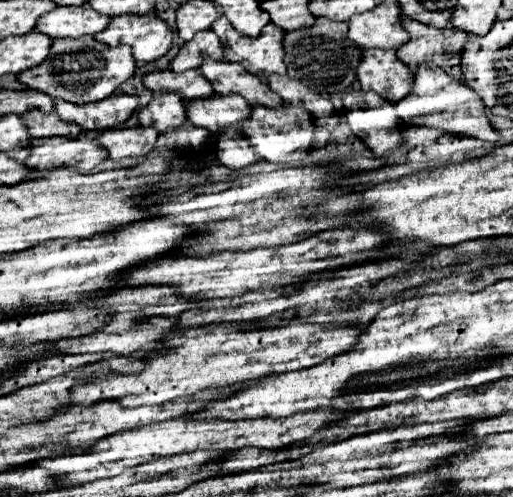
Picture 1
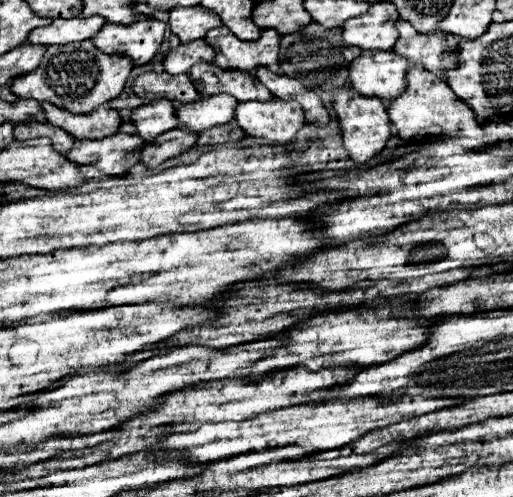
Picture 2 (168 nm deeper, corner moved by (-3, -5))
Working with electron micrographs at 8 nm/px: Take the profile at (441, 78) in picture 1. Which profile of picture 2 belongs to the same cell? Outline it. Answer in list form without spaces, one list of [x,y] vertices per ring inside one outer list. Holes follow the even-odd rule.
[[[412,64],[408,68],[406,90],[396,100],[392,100],[388,112],[402,140],[414,140],[432,134],[458,134],[462,128],[468,126],[472,118],[476,118],[472,108],[452,92],[446,78],[428,72],[422,64]]]

